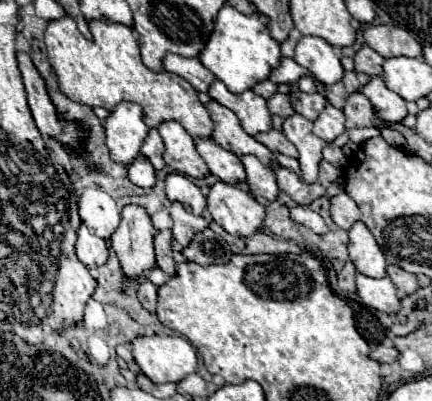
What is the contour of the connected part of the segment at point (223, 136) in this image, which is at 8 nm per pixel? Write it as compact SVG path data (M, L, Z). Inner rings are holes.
M216 101L208 103L206 109L208 109L208 113L210 113L212 121L214 121L214 135L212 135L212 139L220 147L224 147L226 151L232 151L236 155L256 155L268 167L276 165L274 153L266 145L262 145L254 137L250 137L242 129L238 117L230 109L226 109L224 105L220 105Z

